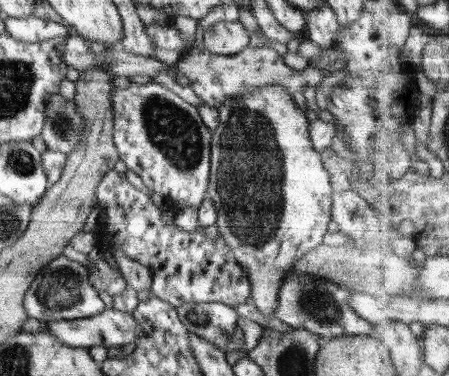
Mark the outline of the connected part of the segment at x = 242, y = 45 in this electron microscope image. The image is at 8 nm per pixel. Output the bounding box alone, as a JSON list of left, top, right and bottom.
[204,21,250,56]

